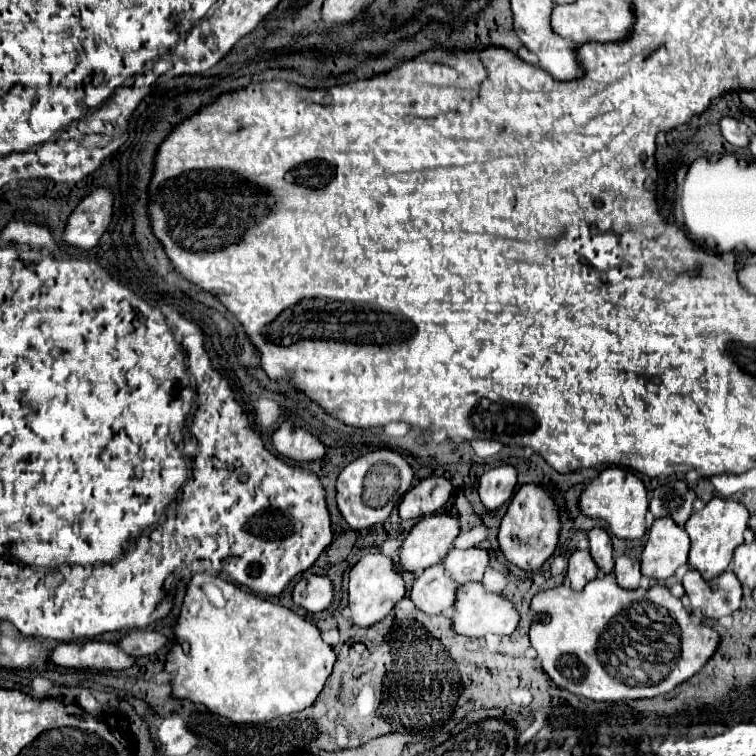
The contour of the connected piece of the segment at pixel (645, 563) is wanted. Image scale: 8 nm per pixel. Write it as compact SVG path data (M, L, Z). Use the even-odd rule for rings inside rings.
M659 518L649 528L649 538L641 554L641 574L653 580L665 580L675 570L687 564L689 536L687 532L671 522L671 518Z

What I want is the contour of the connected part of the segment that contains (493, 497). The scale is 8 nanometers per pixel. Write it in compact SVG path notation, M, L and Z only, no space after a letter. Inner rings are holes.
M499 466L485 472L479 480L479 498L483 506L489 512L503 506L513 496L515 484L517 484L517 472L513 466Z

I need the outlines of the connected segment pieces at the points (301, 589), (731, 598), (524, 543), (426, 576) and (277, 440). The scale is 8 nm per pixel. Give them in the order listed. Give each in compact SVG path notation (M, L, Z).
M303 576L293 592L291 592L293 604L299 608L305 608L307 612L315 614L325 610L331 604L333 598L333 588L331 588L331 580L325 576Z
M689 570L681 582L693 612L701 612L703 618L719 620L723 616L731 616L739 608L741 586L731 572L707 582L699 572Z
M525 484L515 492L501 520L499 534L497 534L499 550L509 564L515 564L525 572L535 572L553 554L559 538L559 528L561 528L561 522L559 522L557 506L549 498L547 490L537 484Z
M435 564L415 578L411 588L411 602L425 614L441 614L453 606L455 590L457 584L447 578L447 572L441 564Z
M287 422L275 430L273 446L283 458L293 460L293 462L317 462L317 460L325 460L325 456L327 456L327 448L313 434L309 434L307 430L301 430L301 428L293 428Z

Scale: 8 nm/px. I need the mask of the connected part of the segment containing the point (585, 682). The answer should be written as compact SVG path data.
M597 576L581 592L573 592L567 586L551 588L539 592L531 600L531 612L535 620L529 628L531 646L537 650L545 674L561 688L589 700L617 702L627 698L653 698L655 694L665 694L685 682L703 668L703 662L711 658L715 646L719 644L719 634L697 624L689 612L685 612L679 598L675 598L665 586L653 586L651 592L623 590L617 586L615 576Z

